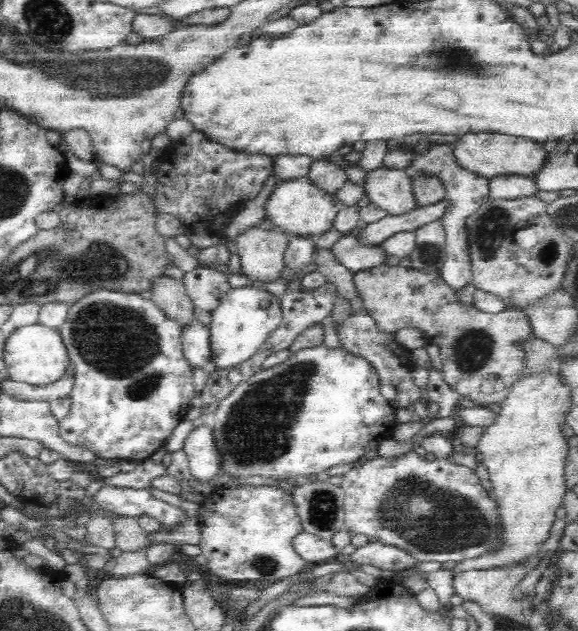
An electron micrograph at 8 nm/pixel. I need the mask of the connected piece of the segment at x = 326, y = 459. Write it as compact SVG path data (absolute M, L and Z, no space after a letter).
M324 344L307 348L297 353L291 353L291 356L281 365L273 366L268 370L262 369L260 372L253 374L251 378L240 382L239 386L236 386L235 390L232 390L227 398L219 402L213 416L213 437L215 437L215 445L219 449L219 457L221 457L221 472L219 474L230 474L236 477L266 476L267 478L275 479L286 478L286 480L291 479L296 483L304 483L307 479L315 479L319 472L327 472L332 466L355 462L367 452L377 450L381 442L390 438L393 430L399 425L395 422L395 408L379 391L379 386L381 386L379 378L369 361L350 353L343 347L333 350Z

